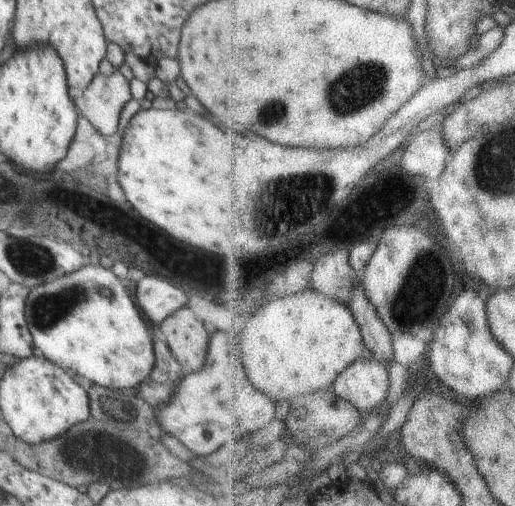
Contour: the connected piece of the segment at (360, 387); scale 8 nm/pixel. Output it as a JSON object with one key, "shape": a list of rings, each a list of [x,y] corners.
{"shape":[[[368,354],[343,372],[334,388],[338,396],[350,400],[358,410],[370,413],[386,402],[390,384],[390,372],[386,365]]]}

